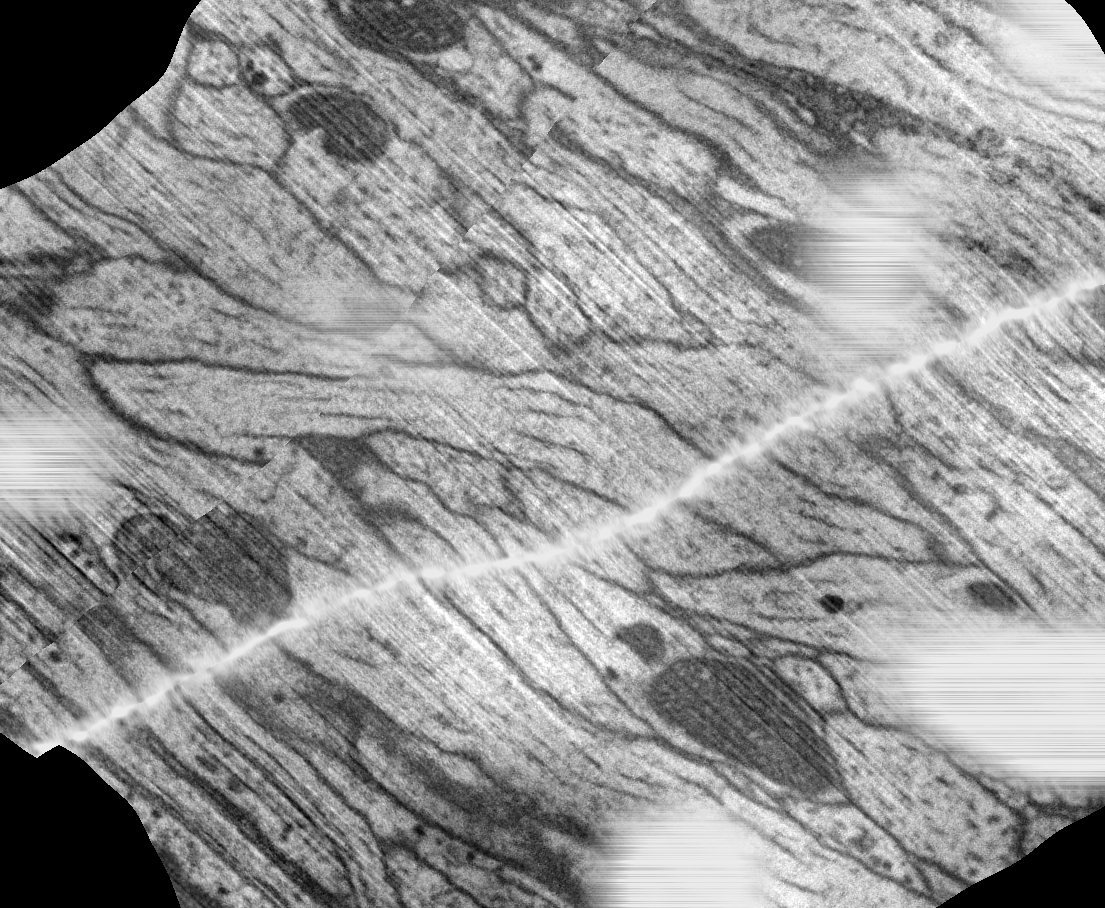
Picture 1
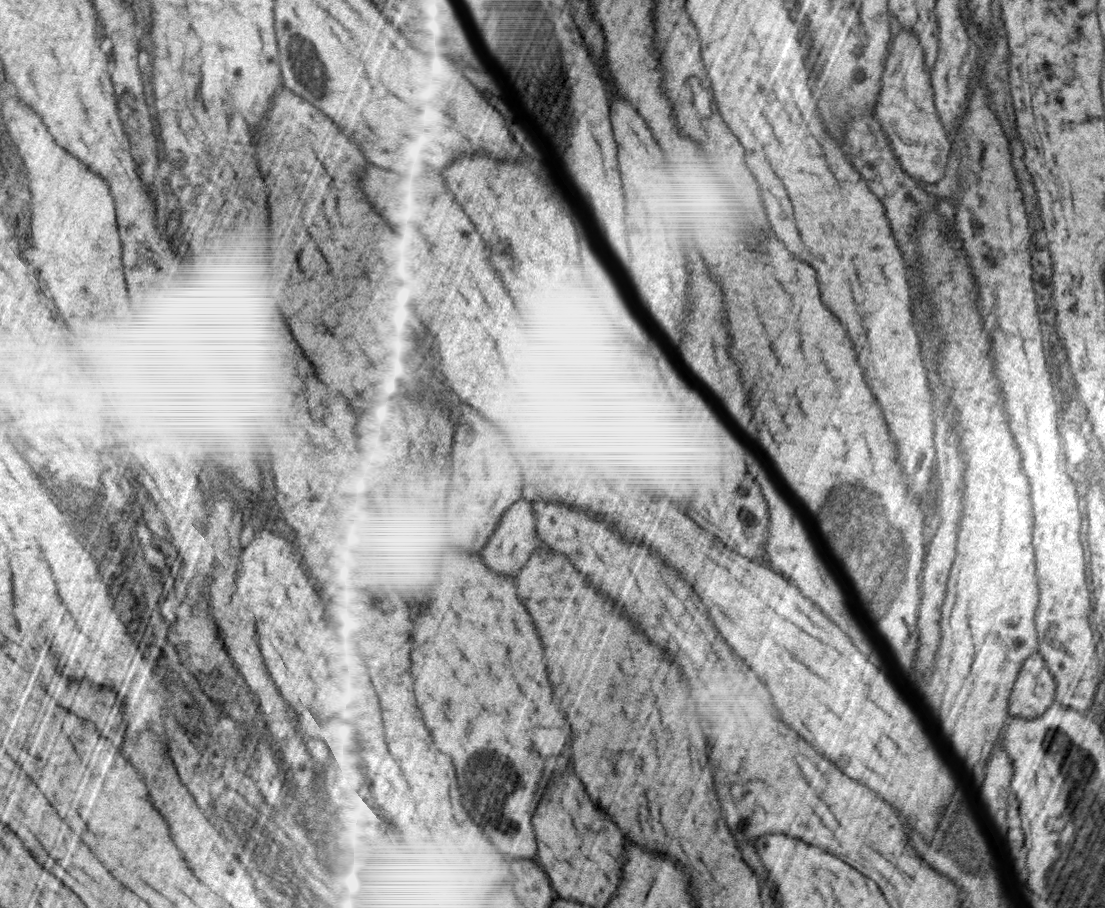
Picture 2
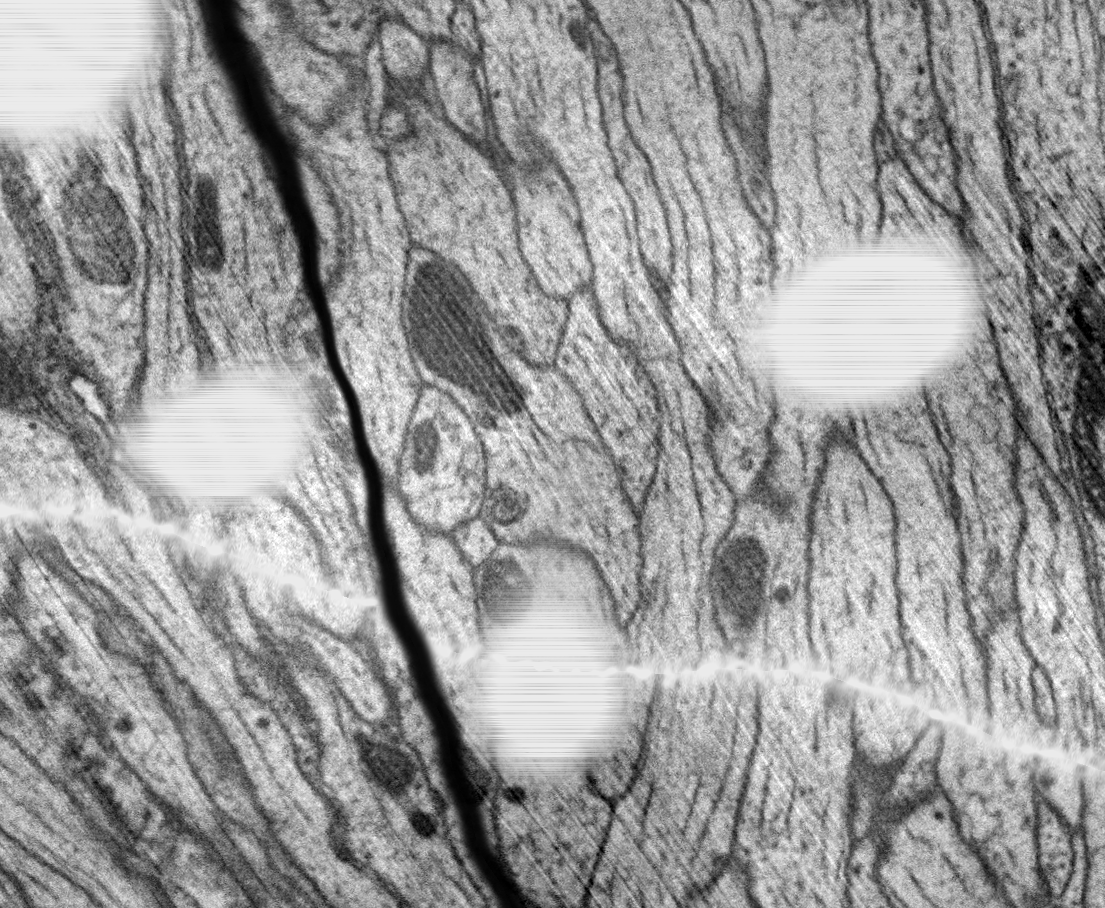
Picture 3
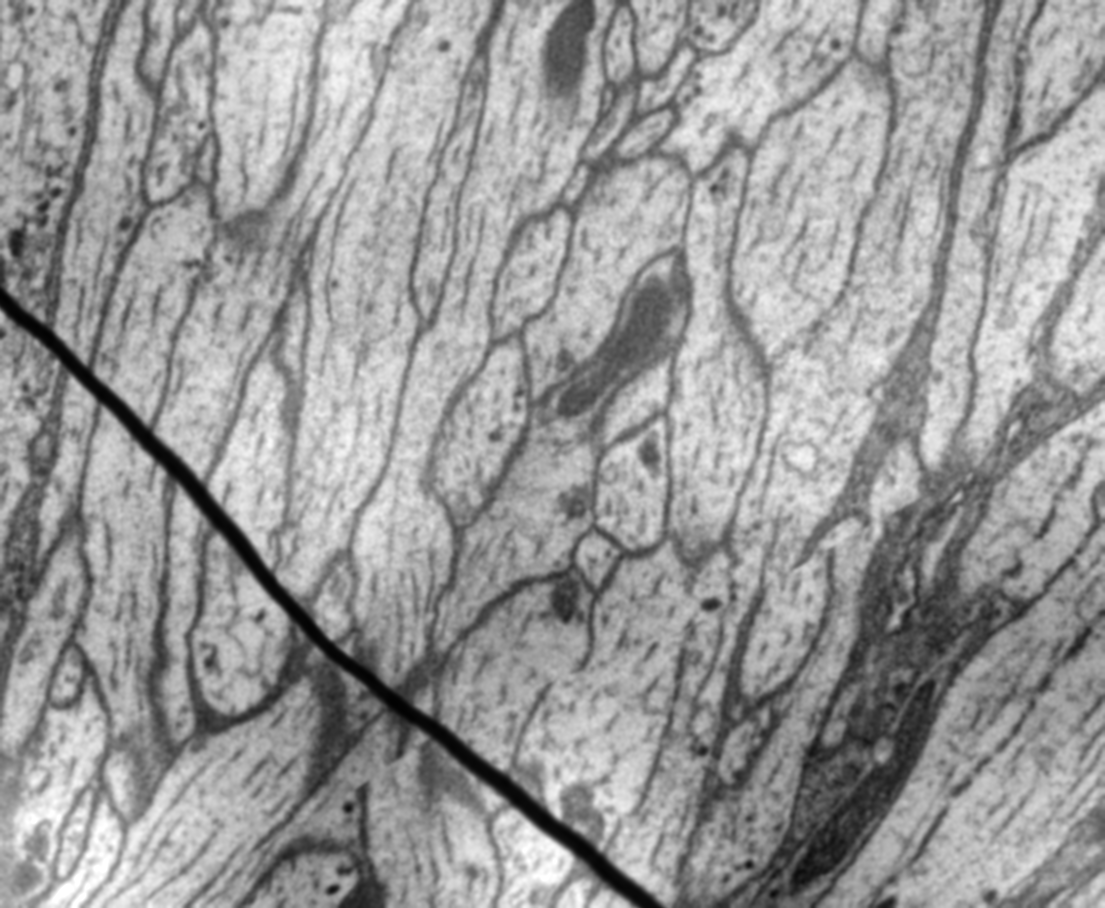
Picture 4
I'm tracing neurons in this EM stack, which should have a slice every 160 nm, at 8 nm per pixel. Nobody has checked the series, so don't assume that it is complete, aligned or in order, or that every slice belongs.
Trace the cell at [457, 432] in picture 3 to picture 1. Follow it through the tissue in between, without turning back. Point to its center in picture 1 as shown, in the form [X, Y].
[552, 307]

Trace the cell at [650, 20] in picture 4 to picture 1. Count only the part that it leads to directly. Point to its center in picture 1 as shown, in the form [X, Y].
[873, 692]

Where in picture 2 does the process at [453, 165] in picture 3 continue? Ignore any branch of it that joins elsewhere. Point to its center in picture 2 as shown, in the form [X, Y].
[532, 246]

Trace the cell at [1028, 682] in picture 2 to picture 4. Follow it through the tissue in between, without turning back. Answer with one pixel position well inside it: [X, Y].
[67, 682]

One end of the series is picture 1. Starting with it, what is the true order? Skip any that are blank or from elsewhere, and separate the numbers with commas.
1, 2, 4, 3

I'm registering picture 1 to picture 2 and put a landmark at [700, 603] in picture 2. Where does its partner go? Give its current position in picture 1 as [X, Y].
[305, 400]

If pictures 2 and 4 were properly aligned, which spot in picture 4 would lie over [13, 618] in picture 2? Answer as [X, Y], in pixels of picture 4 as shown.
[1082, 604]

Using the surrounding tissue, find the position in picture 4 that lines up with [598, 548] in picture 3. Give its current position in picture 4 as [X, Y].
[484, 545]

